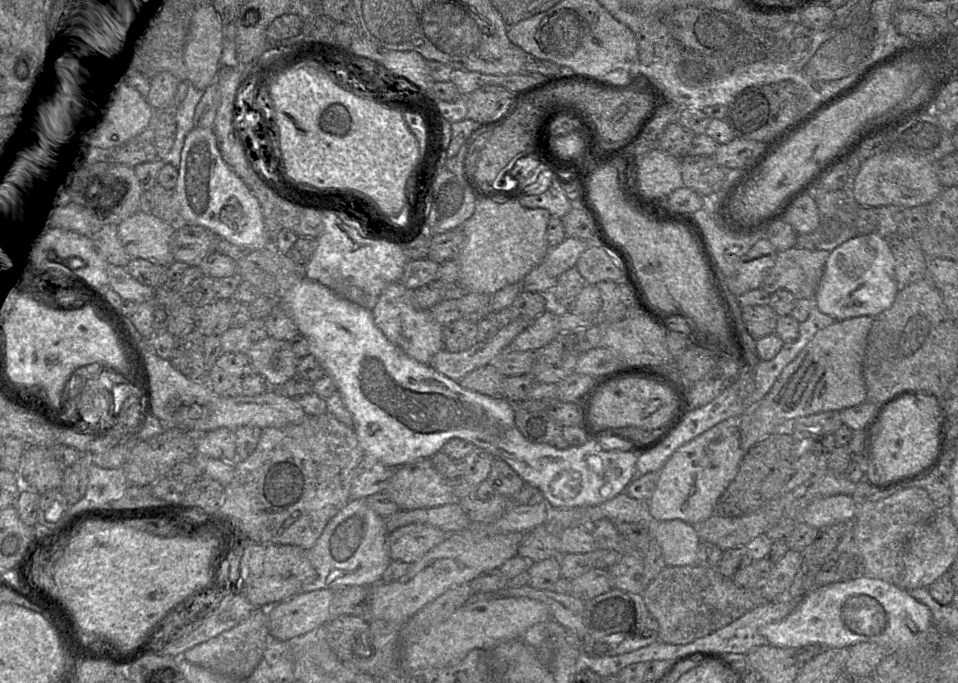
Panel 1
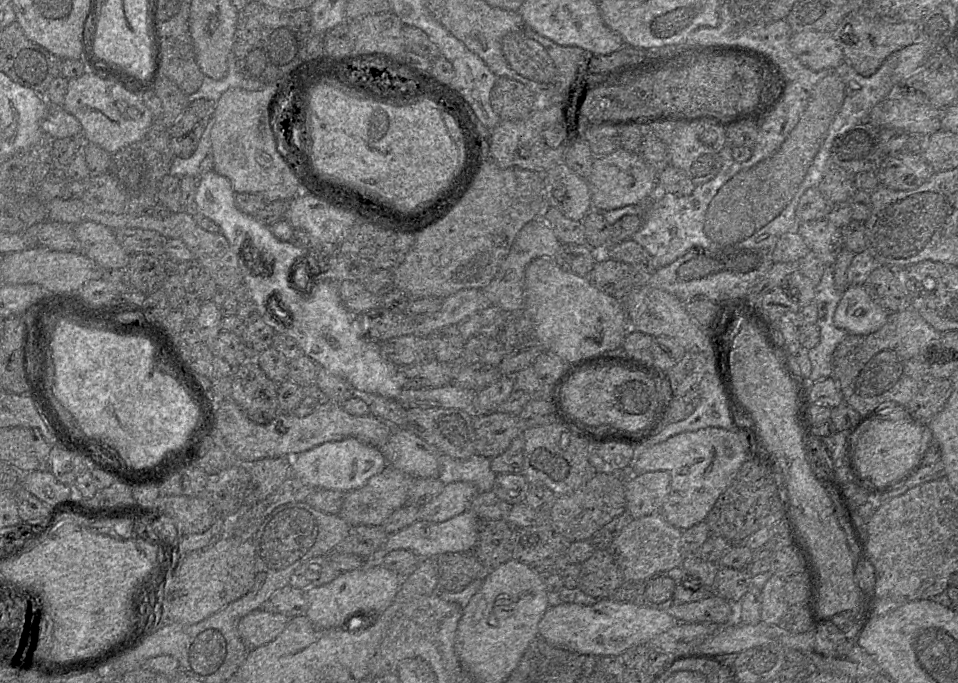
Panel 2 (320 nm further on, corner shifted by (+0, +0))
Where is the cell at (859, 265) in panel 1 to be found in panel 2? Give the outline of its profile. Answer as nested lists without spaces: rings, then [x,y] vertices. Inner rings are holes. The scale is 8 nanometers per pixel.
[[[862,285],[848,286],[835,310],[834,323],[847,334],[868,335],[886,323],[889,313],[870,298]]]

